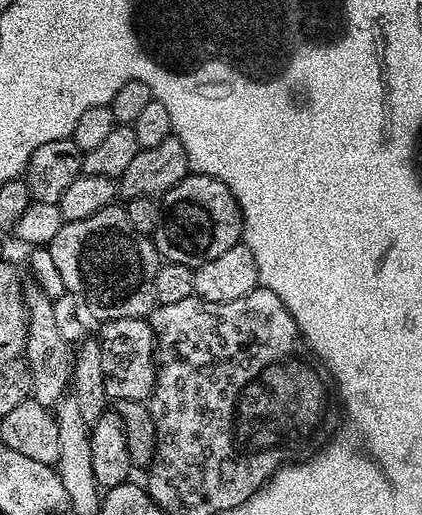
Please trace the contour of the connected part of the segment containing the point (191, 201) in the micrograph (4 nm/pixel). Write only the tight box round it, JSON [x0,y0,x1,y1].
[152,172,243,267]

